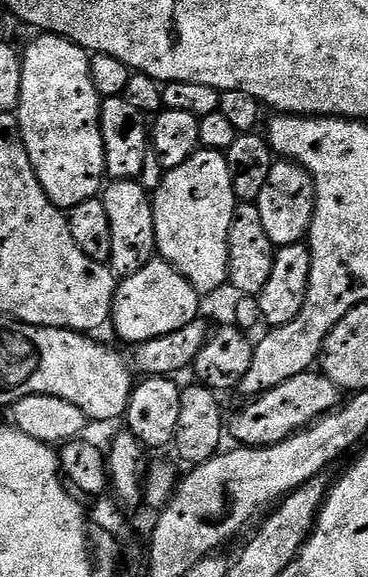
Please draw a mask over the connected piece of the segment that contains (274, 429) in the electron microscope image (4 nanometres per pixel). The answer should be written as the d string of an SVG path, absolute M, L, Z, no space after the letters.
M306 372L279 384L274 390L254 397L250 406L245 406L233 418L234 443L245 448L274 446L287 440L292 434L300 434L318 419L334 409L335 387L330 378L321 372Z

